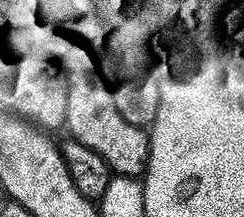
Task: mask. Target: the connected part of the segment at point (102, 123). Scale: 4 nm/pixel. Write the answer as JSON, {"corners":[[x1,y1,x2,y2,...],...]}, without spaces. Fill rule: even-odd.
{"corners":[[73,45,70,53,63,61,63,68,68,76,68,96,66,97,66,121,64,127,67,134,71,138,80,142,87,149,92,149,94,153,102,157,106,161,106,165,112,173,117,175,129,175,140,177,148,169,148,158,152,150,148,144,150,135,147,130,138,125,130,125,130,121,126,121,126,117,122,117,122,113,118,113,118,109,114,109,114,101,112,100,112,92,109,84,100,83,100,79,96,75,92,75,92,59,93,52,89,51,83,45]]}

